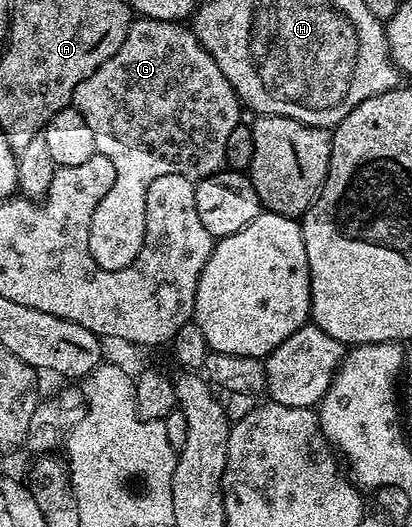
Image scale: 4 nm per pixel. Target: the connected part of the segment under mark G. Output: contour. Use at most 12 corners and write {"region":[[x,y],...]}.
{"region":[[135,18],[73,90],[115,171],[89,222],[135,261],[149,186],[224,167],[241,101],[186,23]]}

